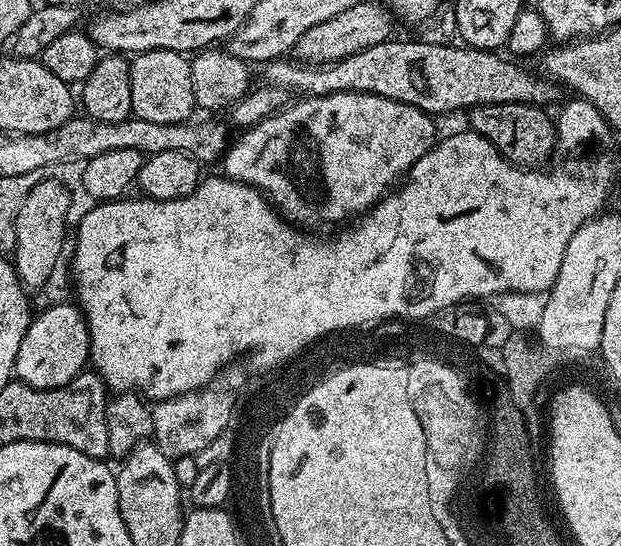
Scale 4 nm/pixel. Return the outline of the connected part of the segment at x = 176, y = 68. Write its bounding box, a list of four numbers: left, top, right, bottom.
[130,51,197,125]

